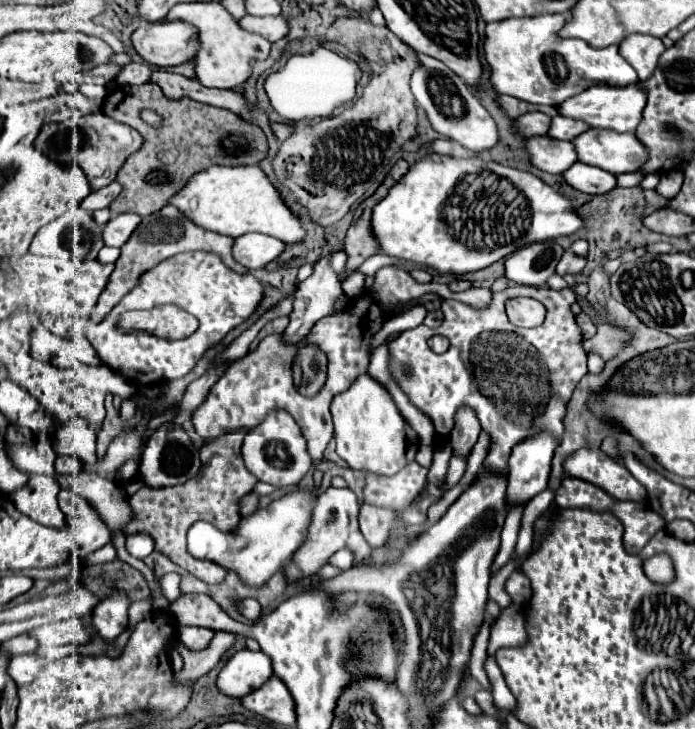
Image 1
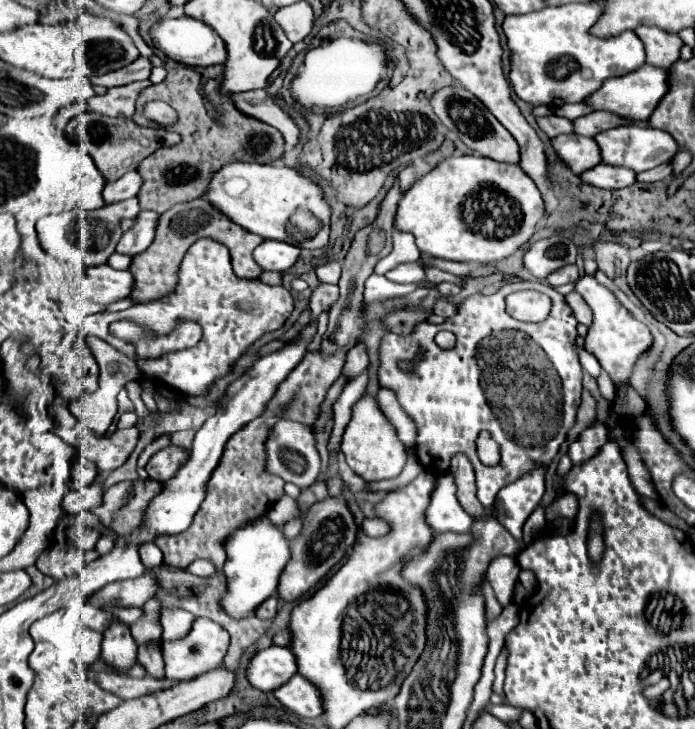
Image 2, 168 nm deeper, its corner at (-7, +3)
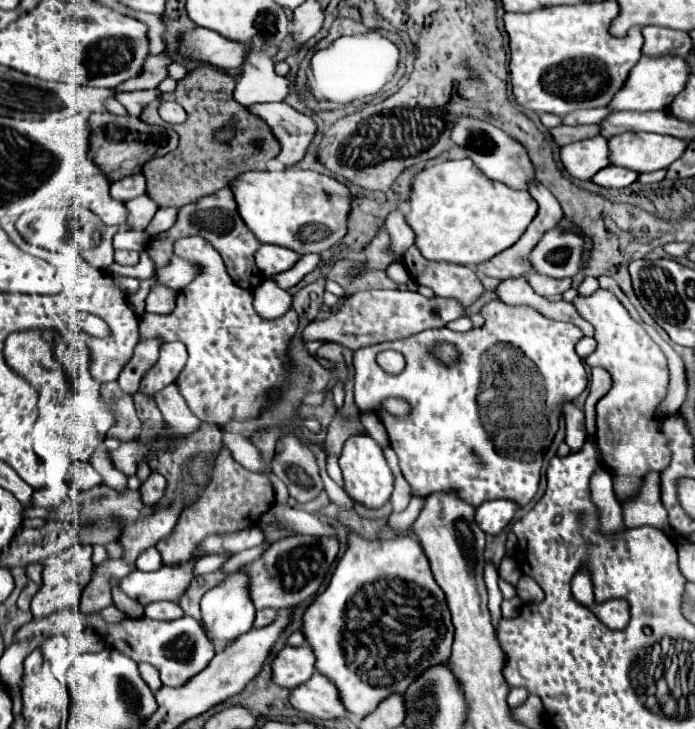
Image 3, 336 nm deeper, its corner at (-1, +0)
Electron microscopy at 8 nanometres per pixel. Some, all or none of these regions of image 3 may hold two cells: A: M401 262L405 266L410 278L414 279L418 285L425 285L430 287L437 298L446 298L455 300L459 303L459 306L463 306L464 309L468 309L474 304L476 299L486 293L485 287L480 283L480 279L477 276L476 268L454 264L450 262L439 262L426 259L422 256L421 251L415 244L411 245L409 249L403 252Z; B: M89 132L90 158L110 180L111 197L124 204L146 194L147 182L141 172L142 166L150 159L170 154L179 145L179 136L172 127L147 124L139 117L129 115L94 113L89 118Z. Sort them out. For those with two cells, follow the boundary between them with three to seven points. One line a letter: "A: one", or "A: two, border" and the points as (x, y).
A: one
B: two, border (140, 172), (133, 172), (111, 182)

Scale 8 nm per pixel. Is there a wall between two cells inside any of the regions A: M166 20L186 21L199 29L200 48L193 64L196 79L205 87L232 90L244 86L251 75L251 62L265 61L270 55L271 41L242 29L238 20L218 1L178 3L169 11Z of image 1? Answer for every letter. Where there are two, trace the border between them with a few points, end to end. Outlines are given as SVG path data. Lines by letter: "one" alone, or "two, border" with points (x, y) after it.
A: one

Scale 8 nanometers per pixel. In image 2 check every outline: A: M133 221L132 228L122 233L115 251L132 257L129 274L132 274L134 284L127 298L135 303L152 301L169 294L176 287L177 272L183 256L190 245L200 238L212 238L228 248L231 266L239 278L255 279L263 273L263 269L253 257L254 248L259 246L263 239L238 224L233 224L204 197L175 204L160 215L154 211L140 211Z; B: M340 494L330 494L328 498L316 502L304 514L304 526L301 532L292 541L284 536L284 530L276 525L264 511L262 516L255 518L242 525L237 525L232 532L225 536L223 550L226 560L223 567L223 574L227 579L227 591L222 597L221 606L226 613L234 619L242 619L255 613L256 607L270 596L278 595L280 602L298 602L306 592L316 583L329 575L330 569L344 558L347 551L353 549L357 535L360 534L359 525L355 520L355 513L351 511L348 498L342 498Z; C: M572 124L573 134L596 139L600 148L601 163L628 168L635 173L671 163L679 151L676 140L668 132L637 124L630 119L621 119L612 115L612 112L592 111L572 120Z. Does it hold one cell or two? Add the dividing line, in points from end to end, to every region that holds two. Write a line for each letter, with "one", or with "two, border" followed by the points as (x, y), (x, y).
A: two, border (159, 215), (155, 225), (153, 240), (142, 251), (131, 256)
B: two, border (291, 541), (290, 559), (279, 575), (276, 589), (277, 594)
C: two, border (633, 122), (626, 122), (599, 131), (593, 137)

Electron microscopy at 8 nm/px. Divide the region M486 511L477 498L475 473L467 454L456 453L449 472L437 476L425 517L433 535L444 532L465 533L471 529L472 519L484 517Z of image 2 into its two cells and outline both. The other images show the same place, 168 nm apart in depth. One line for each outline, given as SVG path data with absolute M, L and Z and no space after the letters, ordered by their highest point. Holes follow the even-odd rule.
M456 453L451 459L451 467L457 486L456 496L460 505L471 517L484 517L486 511L477 498L475 473L467 454Z
M452 471L437 476L425 517L433 535L444 532L465 533L472 519L456 496L457 486Z

